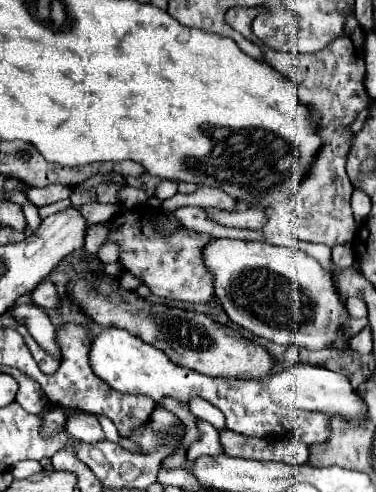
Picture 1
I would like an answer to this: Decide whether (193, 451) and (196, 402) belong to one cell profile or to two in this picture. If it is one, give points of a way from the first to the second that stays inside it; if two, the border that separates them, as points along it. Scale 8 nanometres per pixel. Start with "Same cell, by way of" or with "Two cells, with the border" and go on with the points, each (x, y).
Two cells, with the border (195, 418), (206, 420), (219, 432)

